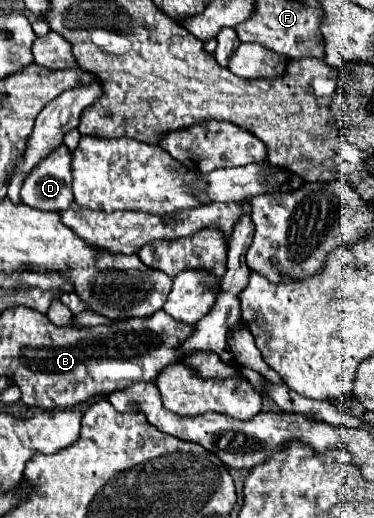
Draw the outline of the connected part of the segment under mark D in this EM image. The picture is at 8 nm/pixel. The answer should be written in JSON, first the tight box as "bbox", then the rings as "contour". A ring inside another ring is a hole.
{"bbox":[21,145,73,211],"contour":[[[61,145],[43,159],[21,189],[21,201],[41,211],[63,211],[73,203],[71,151]]]}

